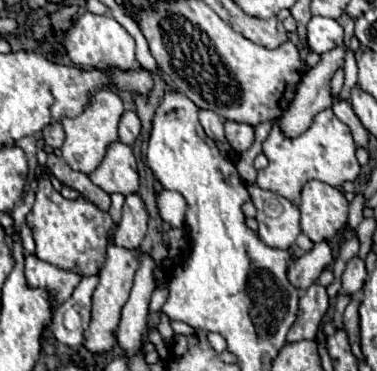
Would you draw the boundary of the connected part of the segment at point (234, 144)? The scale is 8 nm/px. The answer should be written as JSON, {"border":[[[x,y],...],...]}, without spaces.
{"border":[[[226,121],[224,129],[226,129],[226,139],[228,139],[230,147],[236,153],[242,153],[242,151],[252,147],[252,143],[254,143],[254,129],[250,125],[236,123],[236,121]]]}

